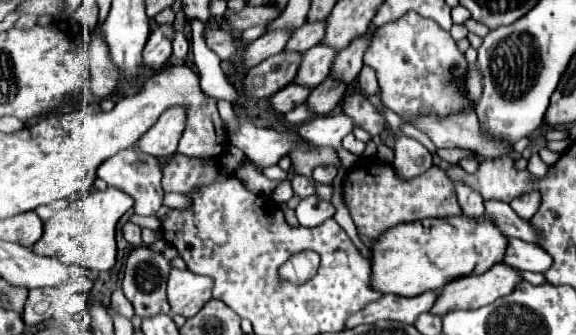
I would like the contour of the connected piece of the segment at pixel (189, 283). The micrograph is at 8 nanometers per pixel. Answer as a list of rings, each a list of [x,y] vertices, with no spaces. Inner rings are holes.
[[[171,267],[167,281],[167,299],[171,313],[183,317],[193,317],[213,295],[213,279],[207,275],[197,275],[189,269]]]

